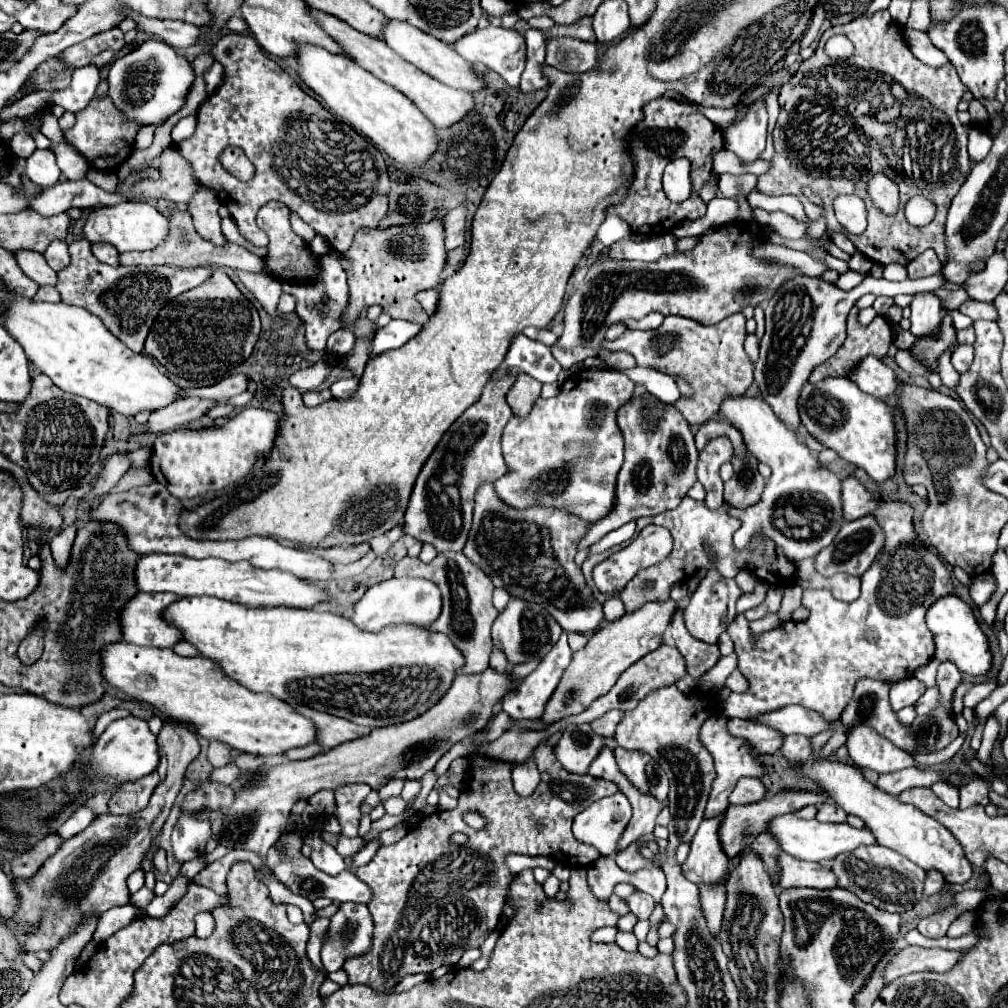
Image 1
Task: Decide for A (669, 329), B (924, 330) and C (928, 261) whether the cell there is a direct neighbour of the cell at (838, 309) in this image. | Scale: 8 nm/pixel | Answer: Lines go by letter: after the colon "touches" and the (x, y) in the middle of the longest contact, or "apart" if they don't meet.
A: touches (753, 371)
B: touches (922, 292)
C: touches (924, 277)

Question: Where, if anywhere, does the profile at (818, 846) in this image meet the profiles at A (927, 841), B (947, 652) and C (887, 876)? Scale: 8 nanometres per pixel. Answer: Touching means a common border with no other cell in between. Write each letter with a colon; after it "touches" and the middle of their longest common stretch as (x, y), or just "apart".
A: touches (872, 833)
B: apart
C: touches (851, 851)

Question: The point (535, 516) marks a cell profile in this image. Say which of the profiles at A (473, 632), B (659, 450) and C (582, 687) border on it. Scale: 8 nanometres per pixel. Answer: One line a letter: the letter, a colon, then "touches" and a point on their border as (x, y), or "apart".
A: touches (480, 568)
B: touches (583, 536)
C: touches (597, 629)

